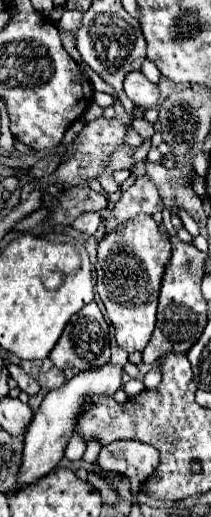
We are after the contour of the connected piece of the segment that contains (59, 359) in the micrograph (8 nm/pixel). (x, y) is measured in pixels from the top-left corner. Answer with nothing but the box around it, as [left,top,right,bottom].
[49,301,109,371]

